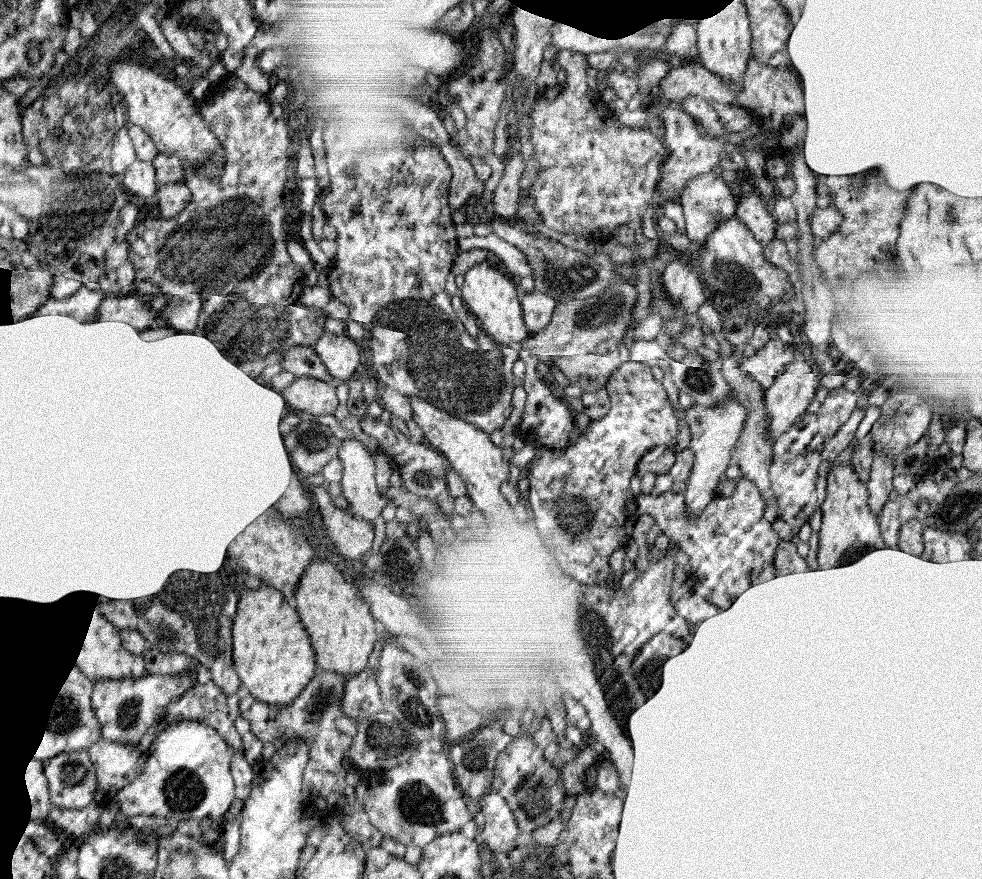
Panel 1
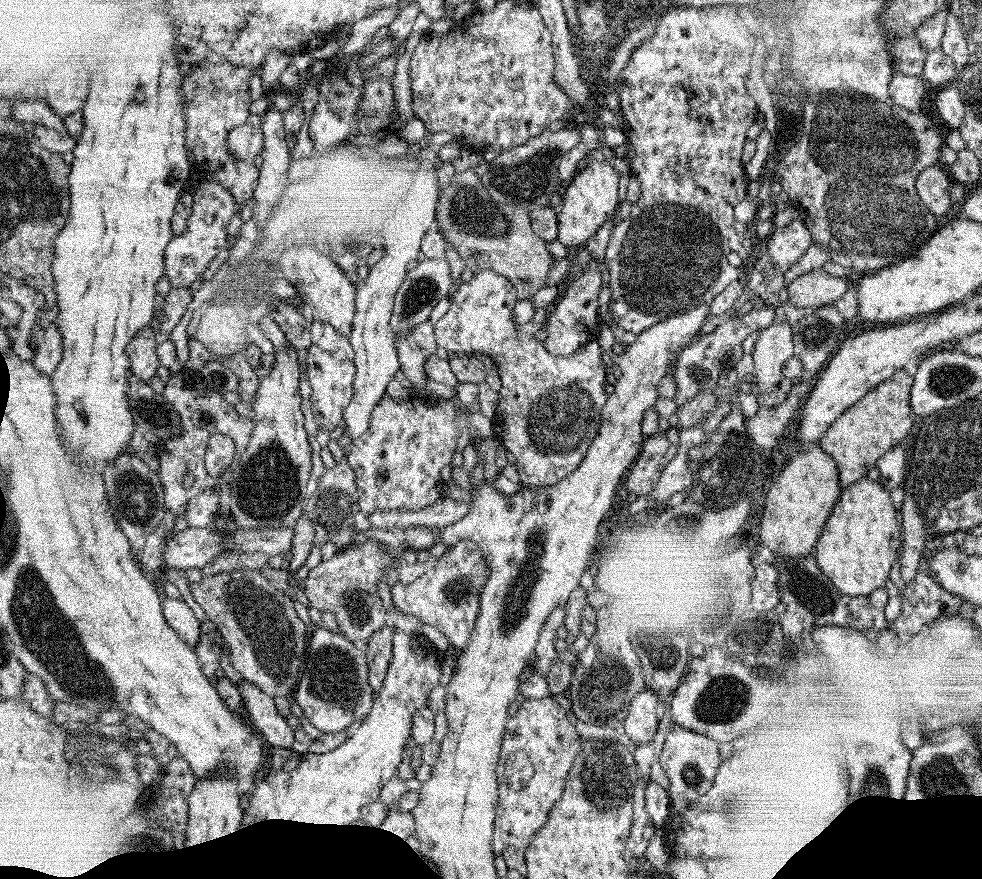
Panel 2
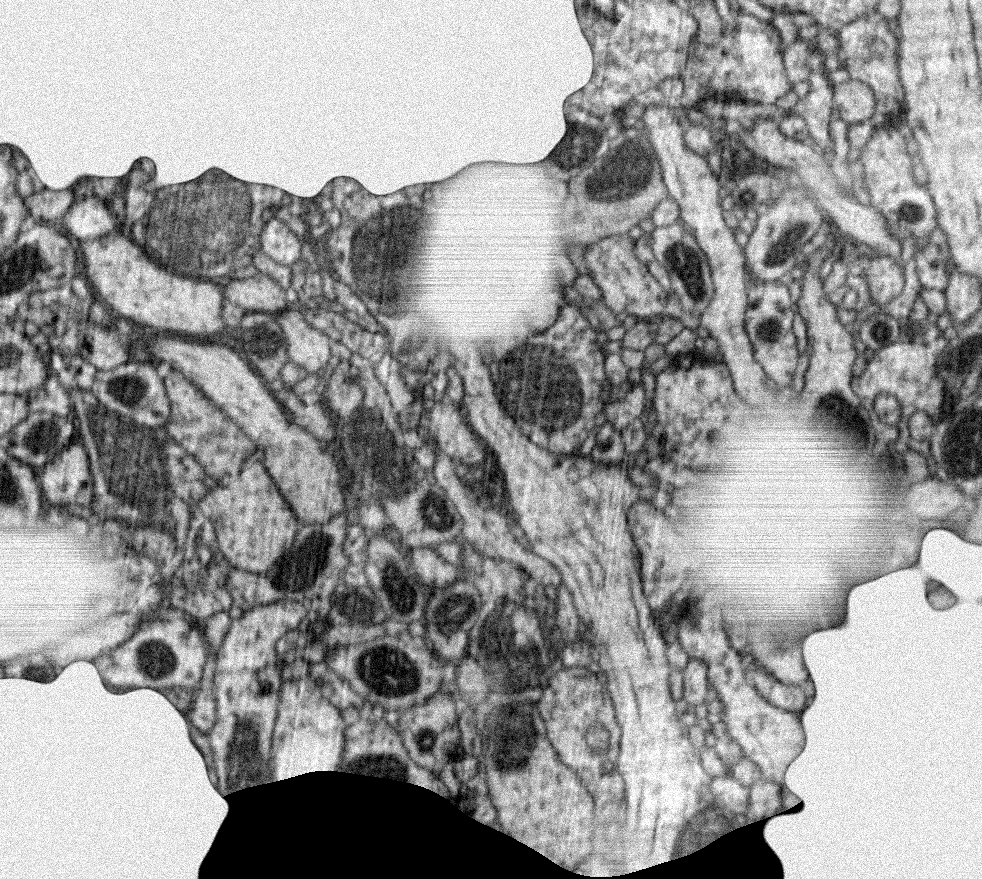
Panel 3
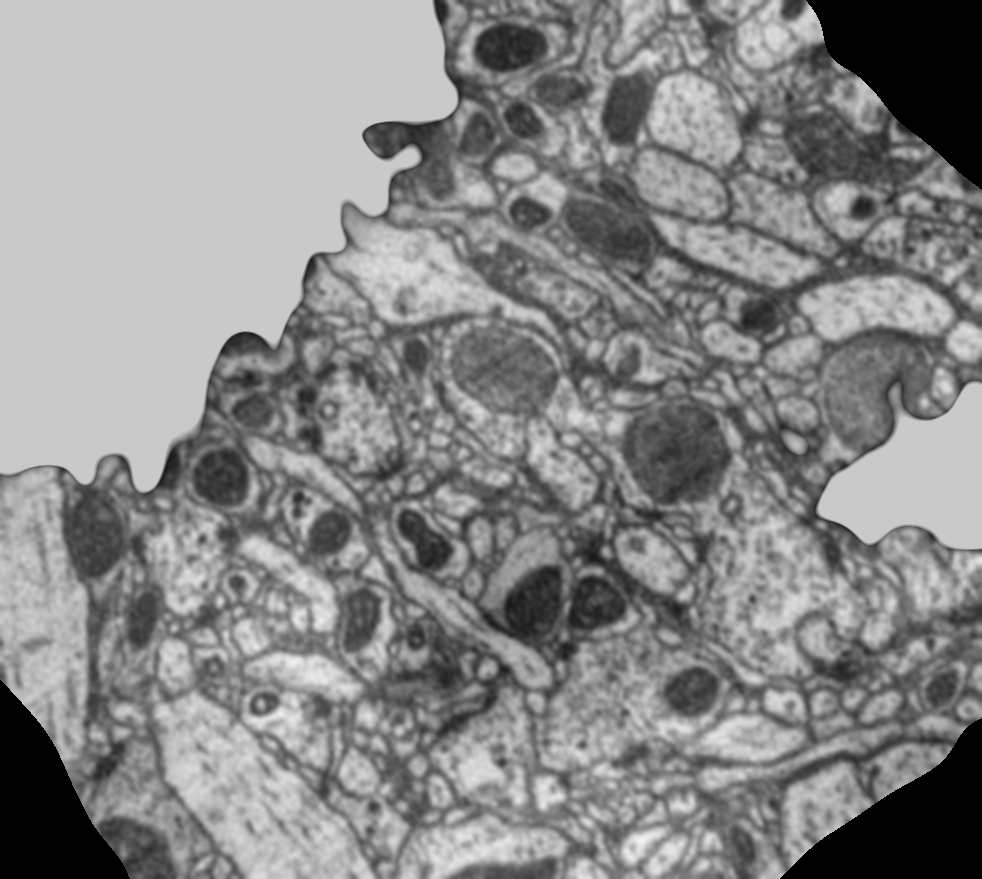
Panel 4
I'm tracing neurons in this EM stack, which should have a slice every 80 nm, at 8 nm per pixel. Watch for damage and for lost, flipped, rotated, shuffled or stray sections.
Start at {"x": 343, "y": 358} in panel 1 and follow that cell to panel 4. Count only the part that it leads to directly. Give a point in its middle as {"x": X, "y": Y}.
{"x": 792, "y": 412}

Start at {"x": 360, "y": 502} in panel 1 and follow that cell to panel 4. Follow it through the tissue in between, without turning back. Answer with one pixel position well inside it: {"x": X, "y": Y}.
{"x": 721, "y": 341}

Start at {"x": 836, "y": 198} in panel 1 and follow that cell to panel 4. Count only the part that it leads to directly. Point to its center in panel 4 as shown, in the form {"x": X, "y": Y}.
{"x": 374, "y": 820}

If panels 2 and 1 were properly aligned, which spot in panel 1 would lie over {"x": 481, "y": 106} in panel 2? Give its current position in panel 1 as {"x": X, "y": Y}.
{"x": 595, "y": 197}

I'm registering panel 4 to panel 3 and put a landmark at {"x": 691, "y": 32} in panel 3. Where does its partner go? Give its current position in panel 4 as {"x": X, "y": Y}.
{"x": 540, "y": 756}

